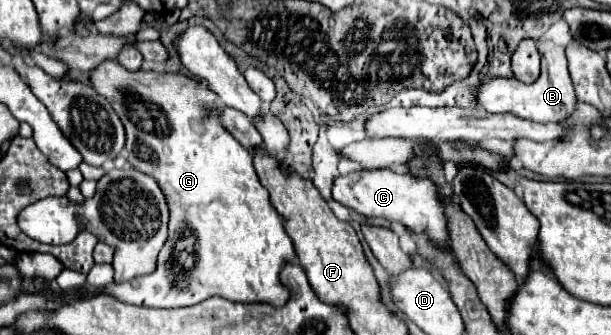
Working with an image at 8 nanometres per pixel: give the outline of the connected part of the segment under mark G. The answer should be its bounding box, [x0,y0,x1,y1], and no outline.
[84,60,296,308]

